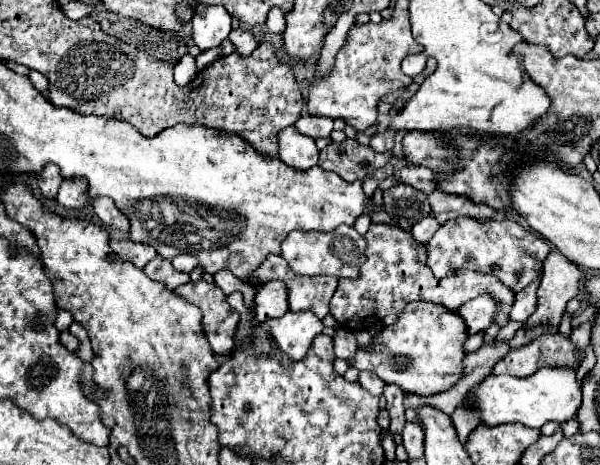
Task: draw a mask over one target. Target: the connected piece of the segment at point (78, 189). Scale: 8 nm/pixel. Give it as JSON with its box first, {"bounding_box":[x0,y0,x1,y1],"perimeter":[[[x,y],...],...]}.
{"bounding_box":[57,177,87,209],"perimeter":[[[75,177],[75,181],[63,181],[61,189],[57,193],[57,201],[67,209],[83,207],[87,201],[85,181],[81,181],[81,177]]]}

